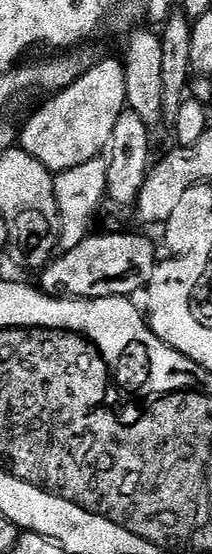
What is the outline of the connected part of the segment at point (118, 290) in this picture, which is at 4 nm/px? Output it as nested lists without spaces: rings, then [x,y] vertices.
[[[102,233],[99,237],[91,235],[61,255],[55,256],[40,273],[40,288],[50,297],[130,297],[137,289],[142,291],[147,288],[156,262],[153,243],[138,233]]]

